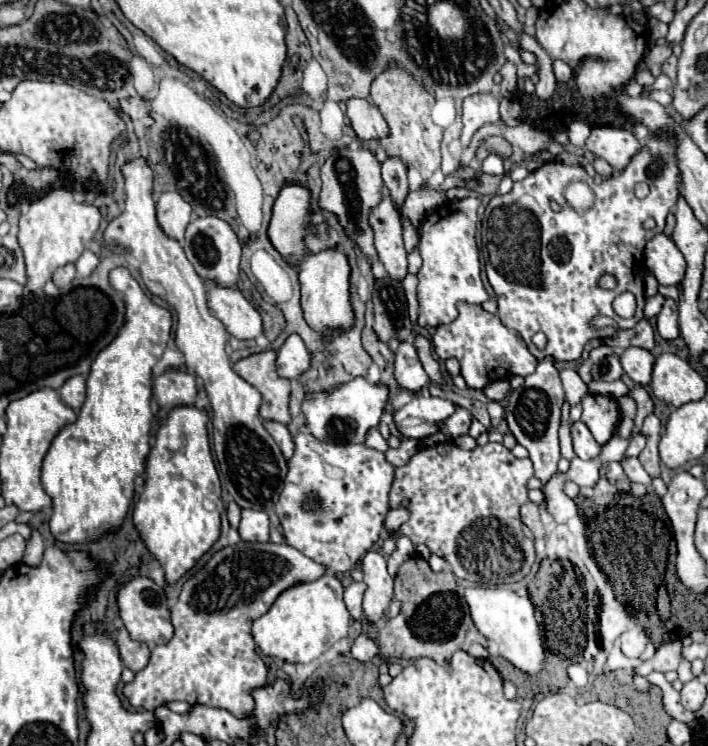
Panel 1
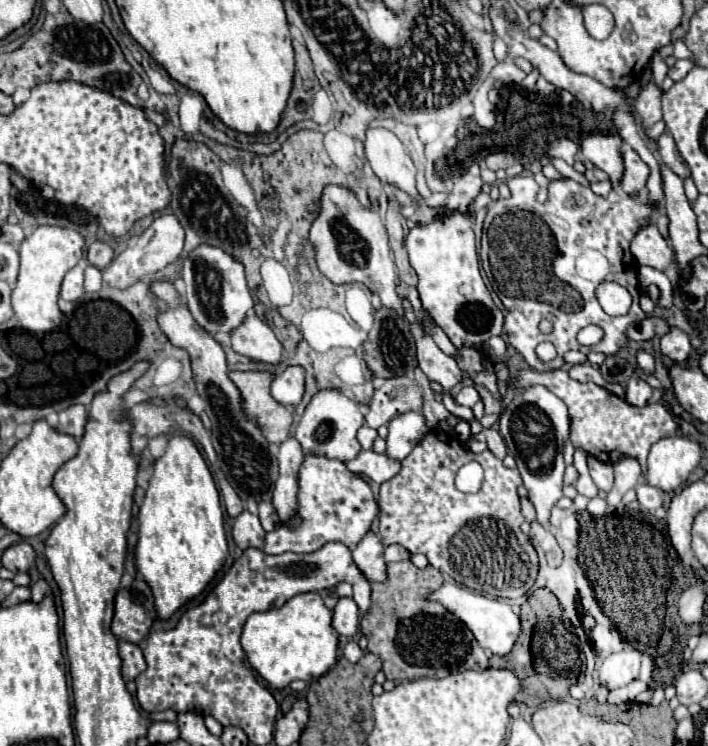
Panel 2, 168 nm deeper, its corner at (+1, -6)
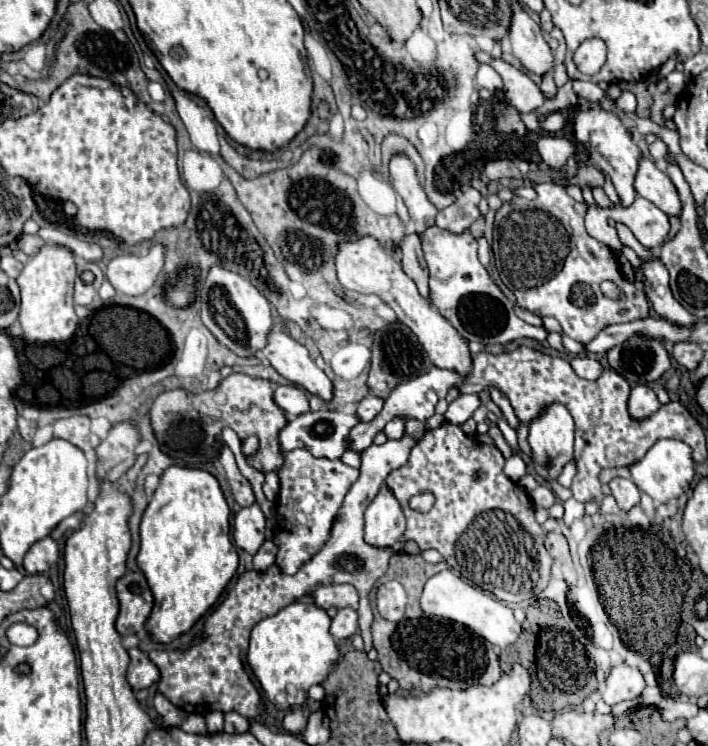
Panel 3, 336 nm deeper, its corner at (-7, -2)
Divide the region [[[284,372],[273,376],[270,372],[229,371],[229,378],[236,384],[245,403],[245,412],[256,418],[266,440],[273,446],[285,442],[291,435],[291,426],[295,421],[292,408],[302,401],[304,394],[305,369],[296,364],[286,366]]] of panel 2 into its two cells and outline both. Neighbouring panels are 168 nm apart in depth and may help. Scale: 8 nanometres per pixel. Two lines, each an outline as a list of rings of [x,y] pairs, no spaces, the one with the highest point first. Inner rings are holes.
[[[296,364],[286,366],[285,369],[284,372],[273,377],[271,393],[280,404],[292,409],[303,398],[305,369]]]
[[[229,371],[230,380],[236,384],[244,398],[246,414],[256,418],[266,440],[276,447],[291,435],[295,416],[291,408],[273,398],[273,377],[267,371]]]

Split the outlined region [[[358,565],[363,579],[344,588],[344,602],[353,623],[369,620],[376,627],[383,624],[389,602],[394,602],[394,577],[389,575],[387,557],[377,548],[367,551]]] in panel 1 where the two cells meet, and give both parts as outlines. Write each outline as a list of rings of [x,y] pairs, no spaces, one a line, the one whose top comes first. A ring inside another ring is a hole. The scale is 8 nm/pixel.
[[[377,548],[367,551],[358,565],[363,572],[362,582],[366,584],[362,603],[364,620],[376,627],[383,624],[389,602],[394,602],[394,577],[389,575],[387,557]]]
[[[362,581],[352,582],[350,586],[344,588],[344,602],[352,618],[353,623],[357,620],[364,620],[362,613],[363,597],[366,589],[366,584]]]

